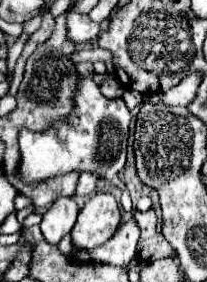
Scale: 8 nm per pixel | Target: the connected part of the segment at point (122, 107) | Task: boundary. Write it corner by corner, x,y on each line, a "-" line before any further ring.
76,63
78,85
74,91
74,109
68,117
48,123
44,131
30,131
28,127
20,129
20,163
16,177
24,185
40,185
48,179
78,171
92,173
98,179
108,179
116,185
118,173
126,163
126,145
128,145
128,125
130,109
124,99
108,99
100,93
94,81
92,63

